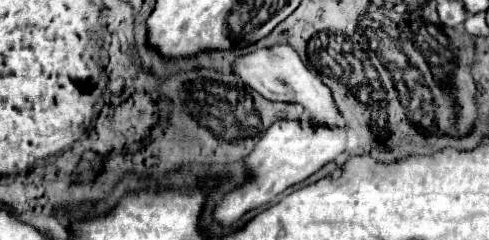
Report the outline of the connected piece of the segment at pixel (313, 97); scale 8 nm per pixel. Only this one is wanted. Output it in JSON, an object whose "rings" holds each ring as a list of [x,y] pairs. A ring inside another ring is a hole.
{"rings":[[[279,45],[279,47],[271,47],[271,49],[257,49],[253,53],[247,53],[239,59],[235,73],[249,85],[253,87],[257,93],[261,93],[265,99],[269,101],[285,101],[285,103],[299,103],[307,113],[309,119],[315,127],[323,125],[323,127],[337,127],[341,123],[341,115],[337,111],[337,105],[333,101],[333,95],[329,91],[329,87],[315,77],[299,59],[299,55],[287,47],[287,45]]]}

